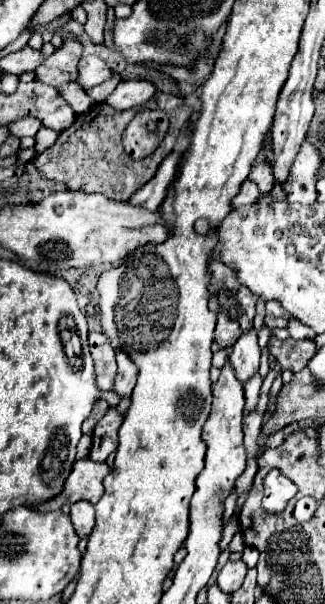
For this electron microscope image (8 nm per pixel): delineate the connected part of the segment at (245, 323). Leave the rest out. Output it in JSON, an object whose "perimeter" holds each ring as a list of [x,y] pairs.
{"perimeter":[[[220,258],[212,260],[210,270],[212,270],[210,310],[214,310],[218,314],[214,338],[222,348],[228,348],[238,340],[238,336],[242,332],[252,328],[252,320],[256,314],[256,308],[254,308],[256,306],[256,294],[252,294],[250,290],[244,290],[244,286],[240,286],[240,282],[236,278],[236,270],[232,270],[230,266],[224,266],[224,262],[220,262]]]}

